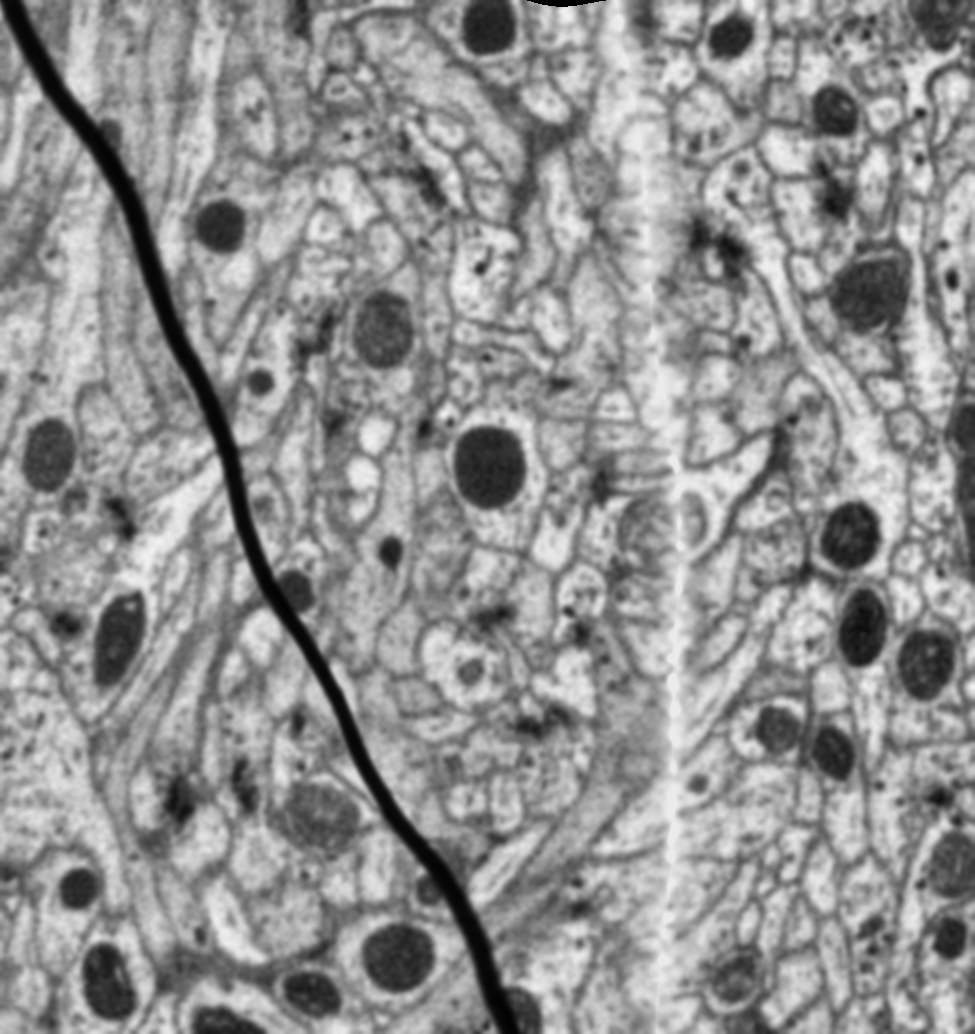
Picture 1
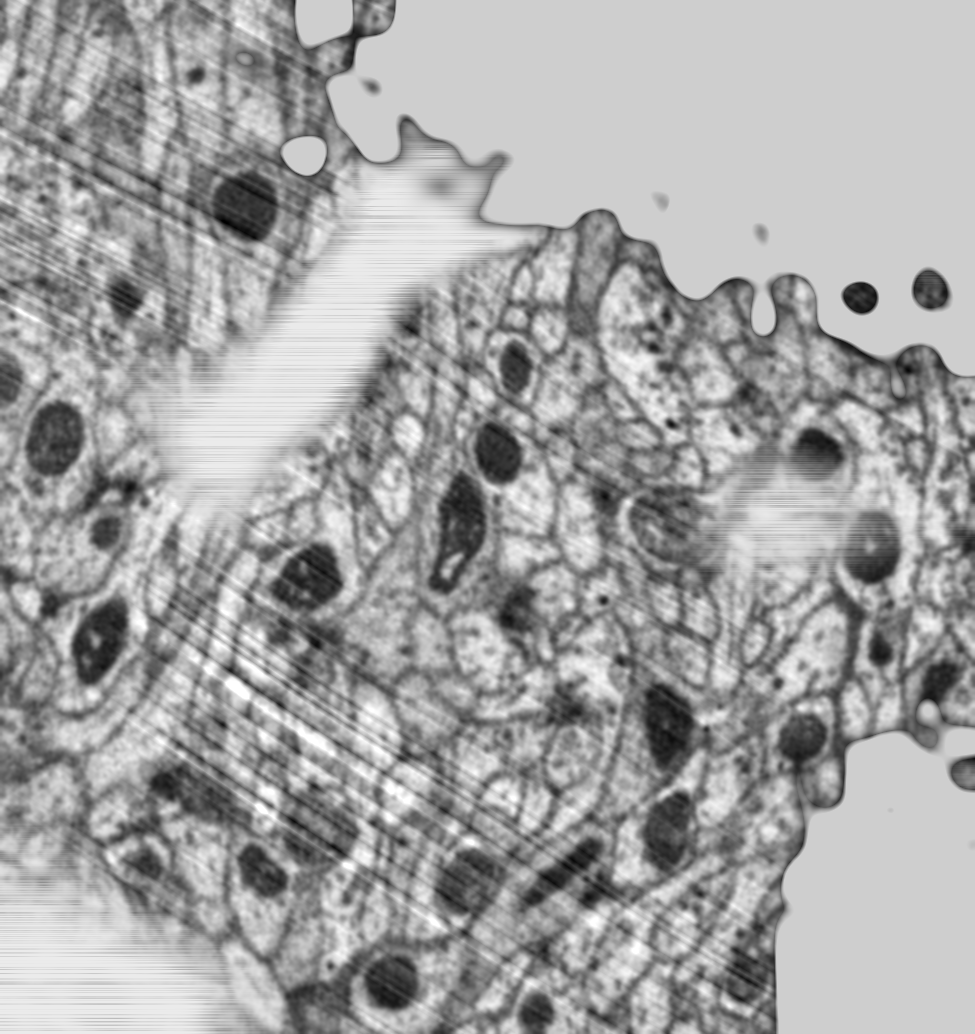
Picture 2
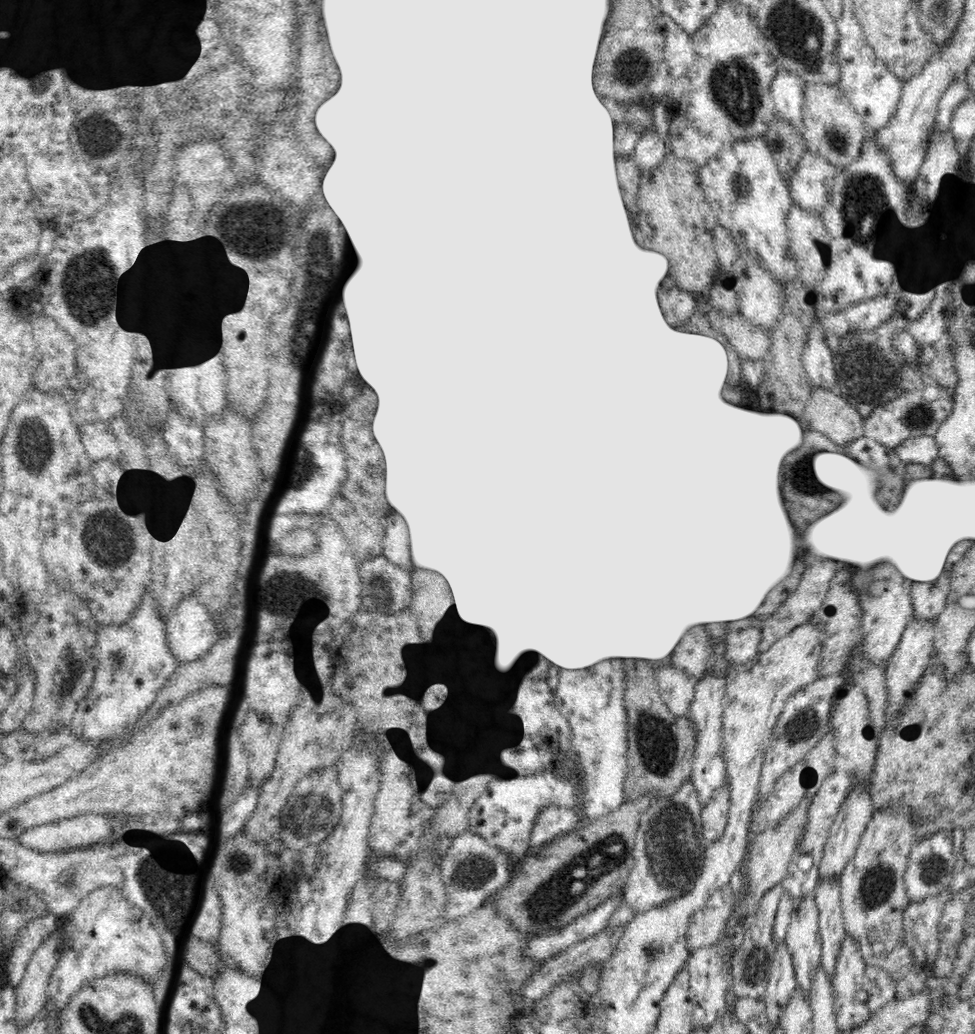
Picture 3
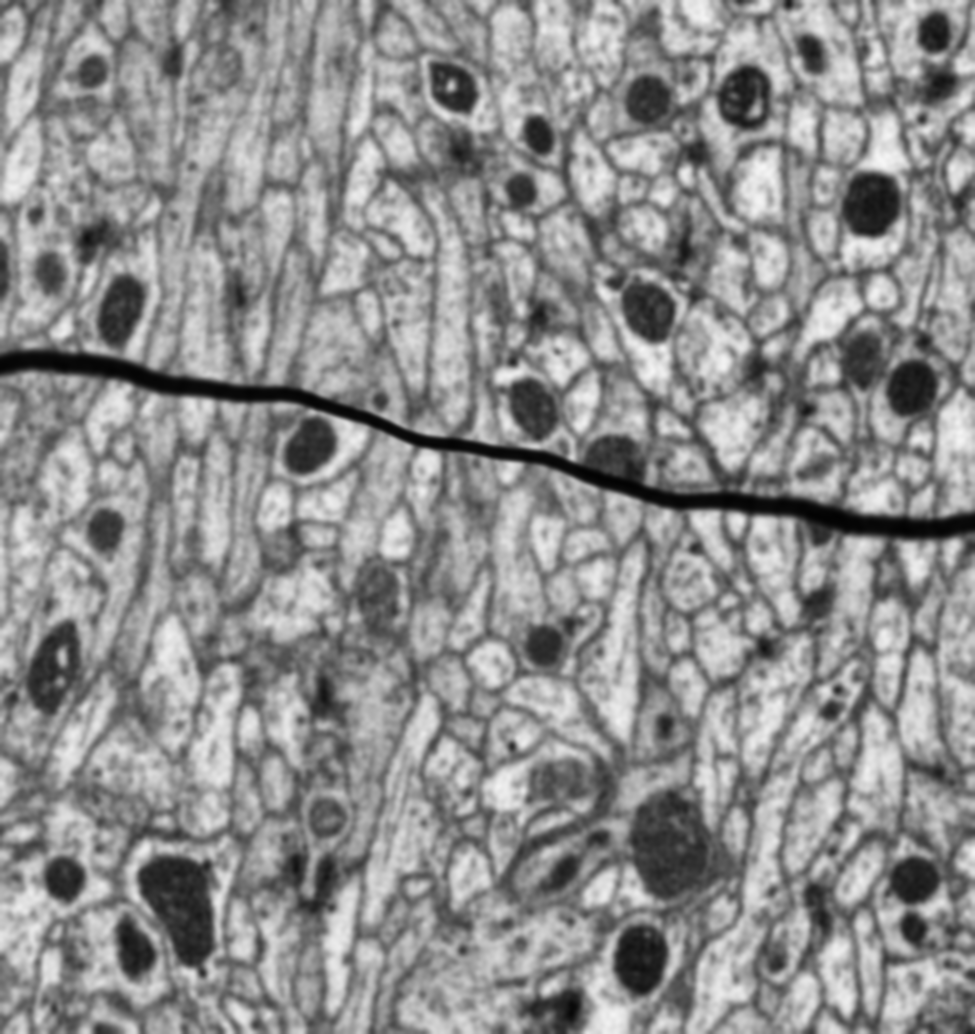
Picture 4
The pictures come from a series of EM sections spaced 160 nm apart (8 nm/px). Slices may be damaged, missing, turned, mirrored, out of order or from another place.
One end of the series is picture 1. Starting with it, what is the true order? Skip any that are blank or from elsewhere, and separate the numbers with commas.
1, 2, 3, 4

